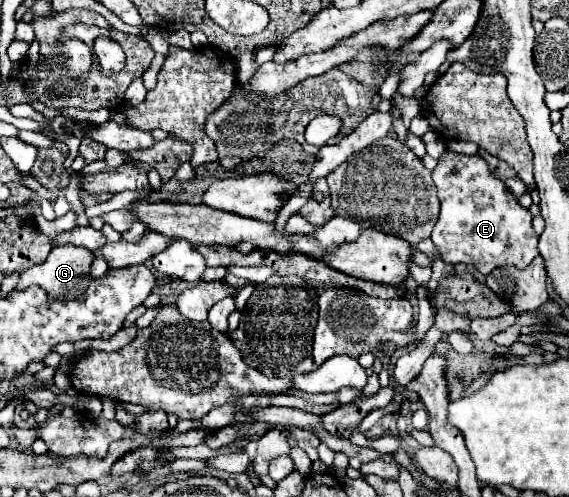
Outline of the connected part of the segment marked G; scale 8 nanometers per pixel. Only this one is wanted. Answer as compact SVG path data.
M60 245L56 249L50 251L48 259L40 265L34 265L32 269L24 271L20 277L20 283L16 285L16 289L26 289L28 285L40 285L42 289L48 291L50 297L56 299L76 299L82 295L82 291L88 287L88 283L92 281L88 271L90 271L90 263L92 263L92 251L90 249L80 249L76 245Z

